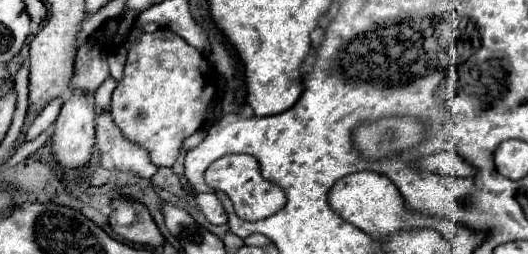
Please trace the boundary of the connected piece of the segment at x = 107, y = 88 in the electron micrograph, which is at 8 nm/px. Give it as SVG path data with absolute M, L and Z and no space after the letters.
M109 77L109 79L105 79L105 83L95 91L95 105L97 105L97 113L101 113L103 109L107 109L107 107L109 107L109 103L111 103L111 93L115 91L115 87L117 87L117 81L115 81L113 77Z

